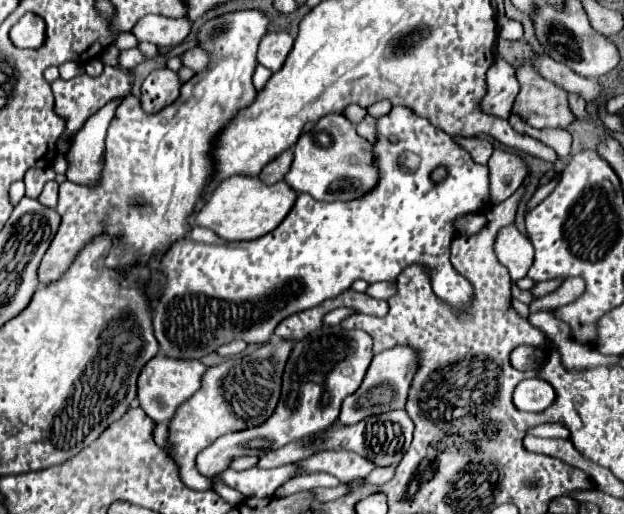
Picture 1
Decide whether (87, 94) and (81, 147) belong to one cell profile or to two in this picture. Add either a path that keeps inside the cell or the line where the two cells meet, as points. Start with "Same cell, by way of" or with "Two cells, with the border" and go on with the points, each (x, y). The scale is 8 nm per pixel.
Two cells, with the border (71, 139), (100, 108), (114, 100), (121, 99)

